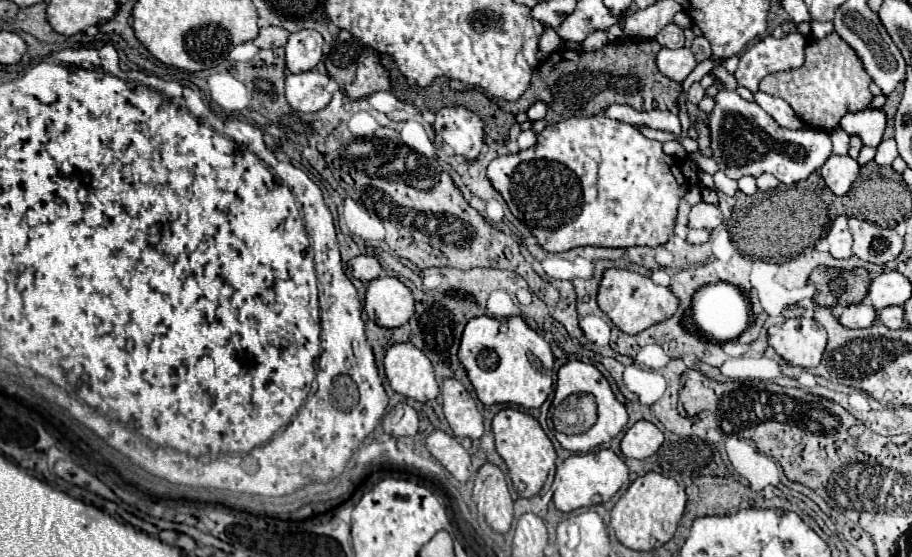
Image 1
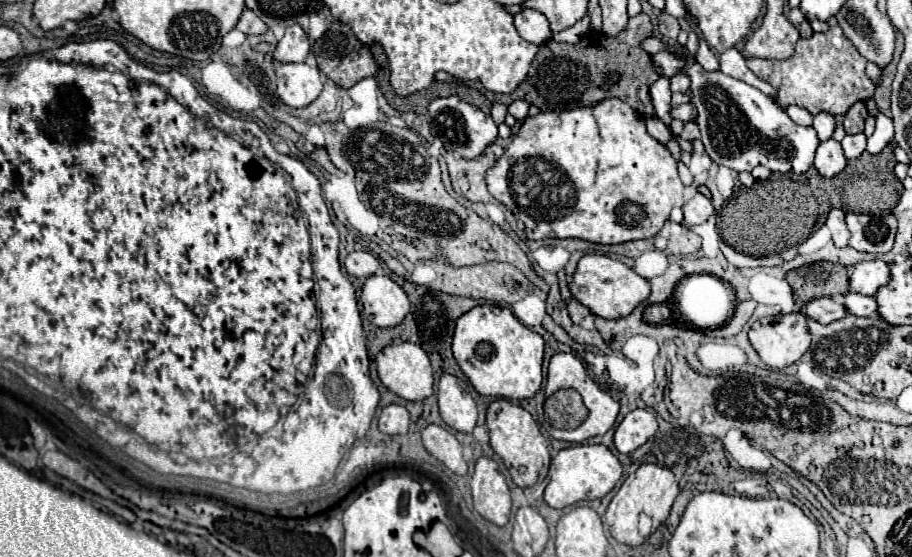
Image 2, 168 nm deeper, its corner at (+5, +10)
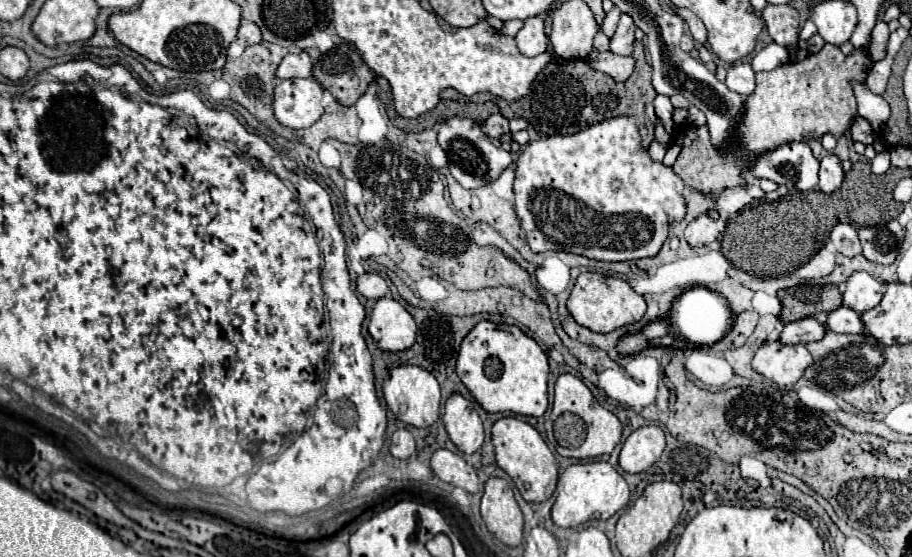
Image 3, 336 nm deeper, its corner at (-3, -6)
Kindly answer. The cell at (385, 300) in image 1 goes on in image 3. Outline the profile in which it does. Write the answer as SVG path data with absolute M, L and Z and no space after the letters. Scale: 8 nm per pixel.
M391 296L379 298L371 312L369 334L383 352L401 352L413 346L417 324L405 306Z

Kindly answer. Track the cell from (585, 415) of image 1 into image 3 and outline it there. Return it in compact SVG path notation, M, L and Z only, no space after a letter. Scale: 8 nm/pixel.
M561 374L555 382L555 402L551 410L551 420L555 422L555 440L561 444L557 452L571 458L597 458L601 454L613 452L621 440L621 422L619 418L605 410L591 390L573 374Z

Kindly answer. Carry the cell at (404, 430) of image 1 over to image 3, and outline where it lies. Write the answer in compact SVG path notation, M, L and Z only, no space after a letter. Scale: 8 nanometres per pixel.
M401 428L391 436L391 454L399 460L407 460L415 452L415 440L409 430Z

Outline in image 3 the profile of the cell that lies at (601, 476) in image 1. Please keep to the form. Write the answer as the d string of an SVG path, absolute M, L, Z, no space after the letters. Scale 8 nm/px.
M587 462L569 466L557 482L555 504L551 508L551 518L559 528L575 528L587 520L609 520L629 502L629 486L623 476L607 462Z

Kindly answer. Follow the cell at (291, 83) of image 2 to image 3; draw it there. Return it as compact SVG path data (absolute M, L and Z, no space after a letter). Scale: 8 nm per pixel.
M313 78L281 80L273 94L273 114L285 128L307 128L323 114L321 98L323 88Z

